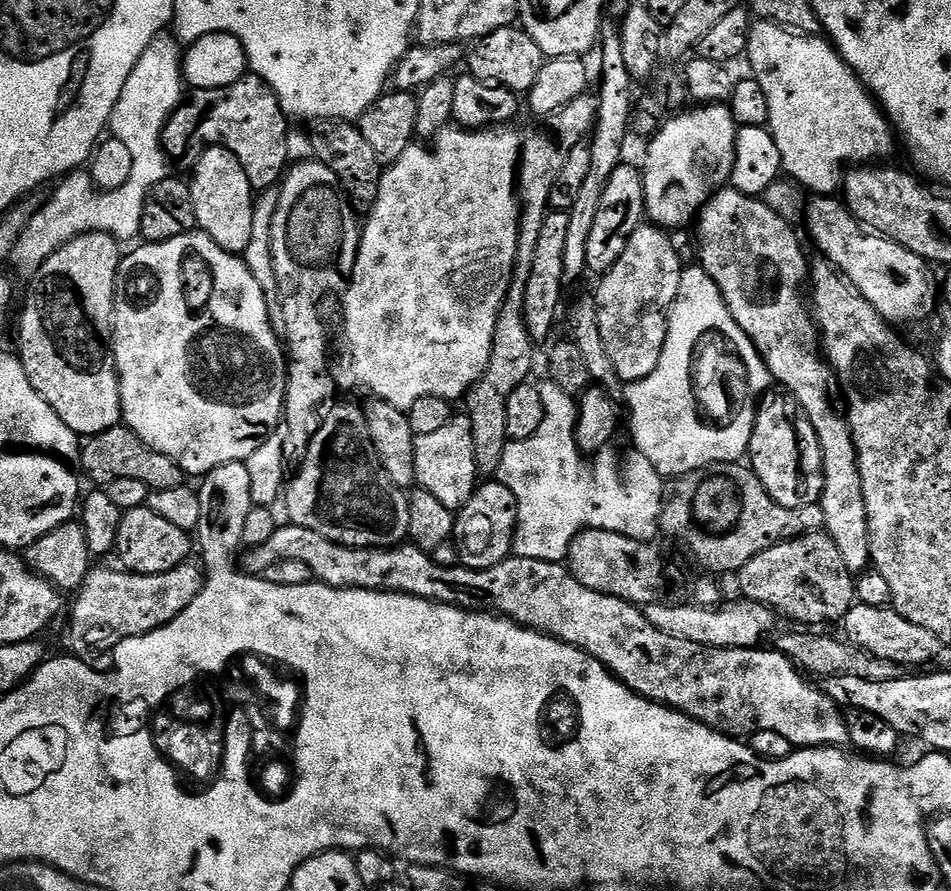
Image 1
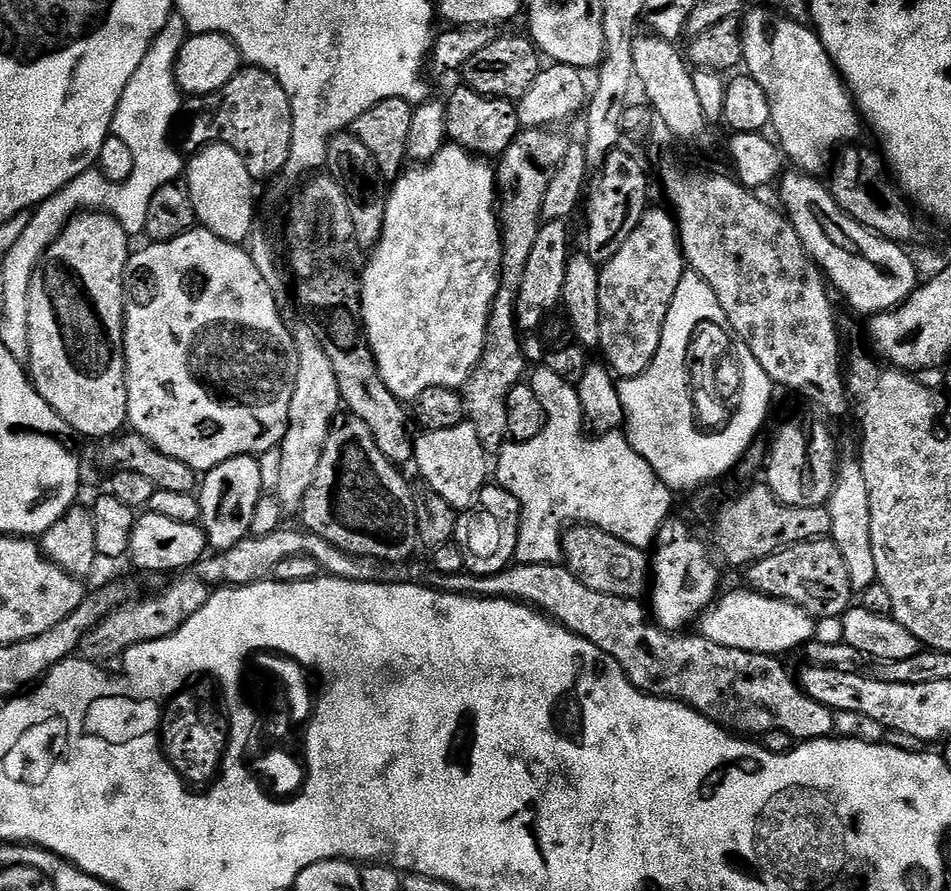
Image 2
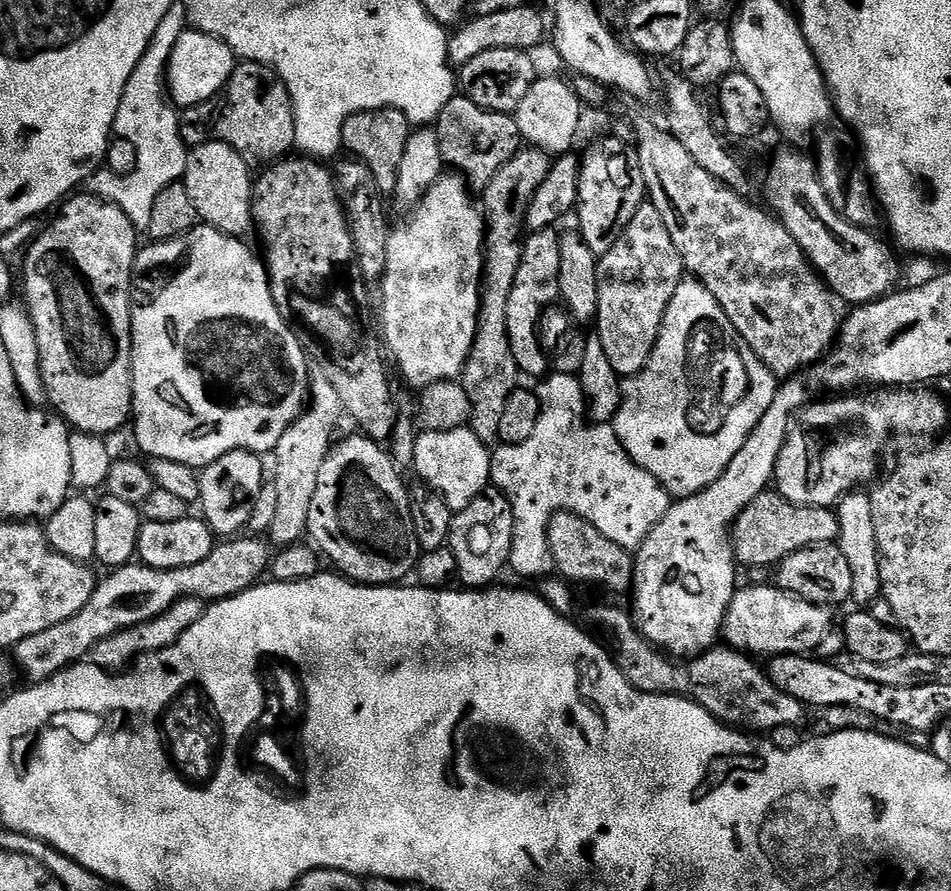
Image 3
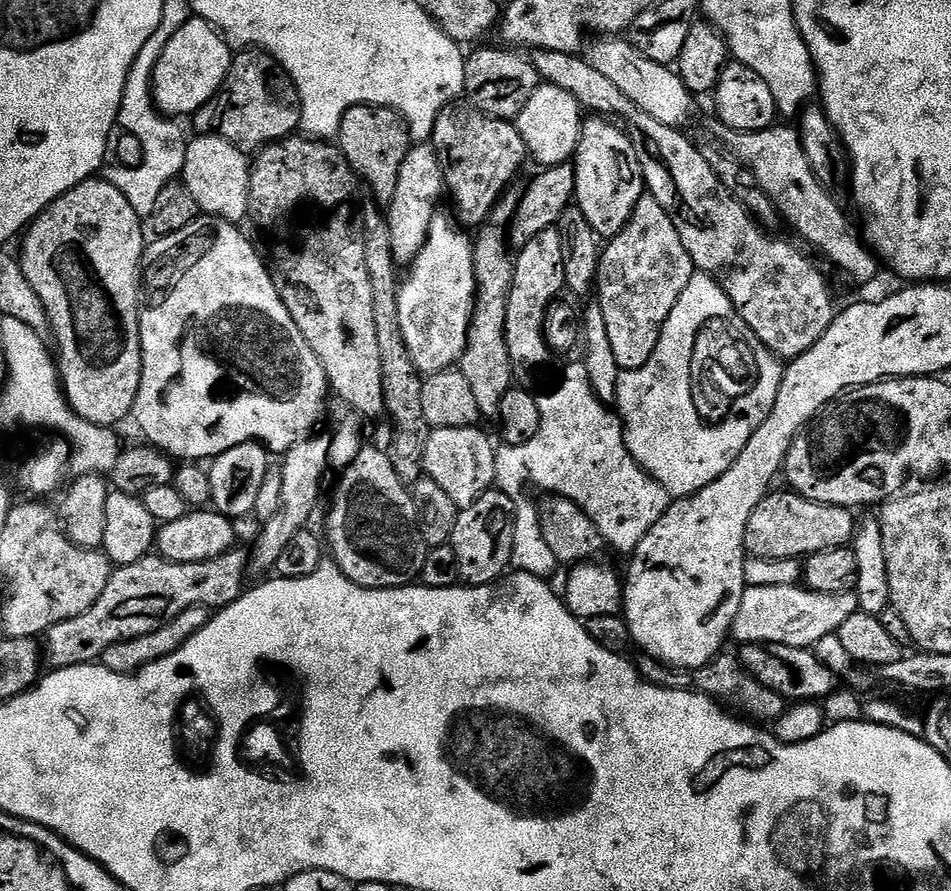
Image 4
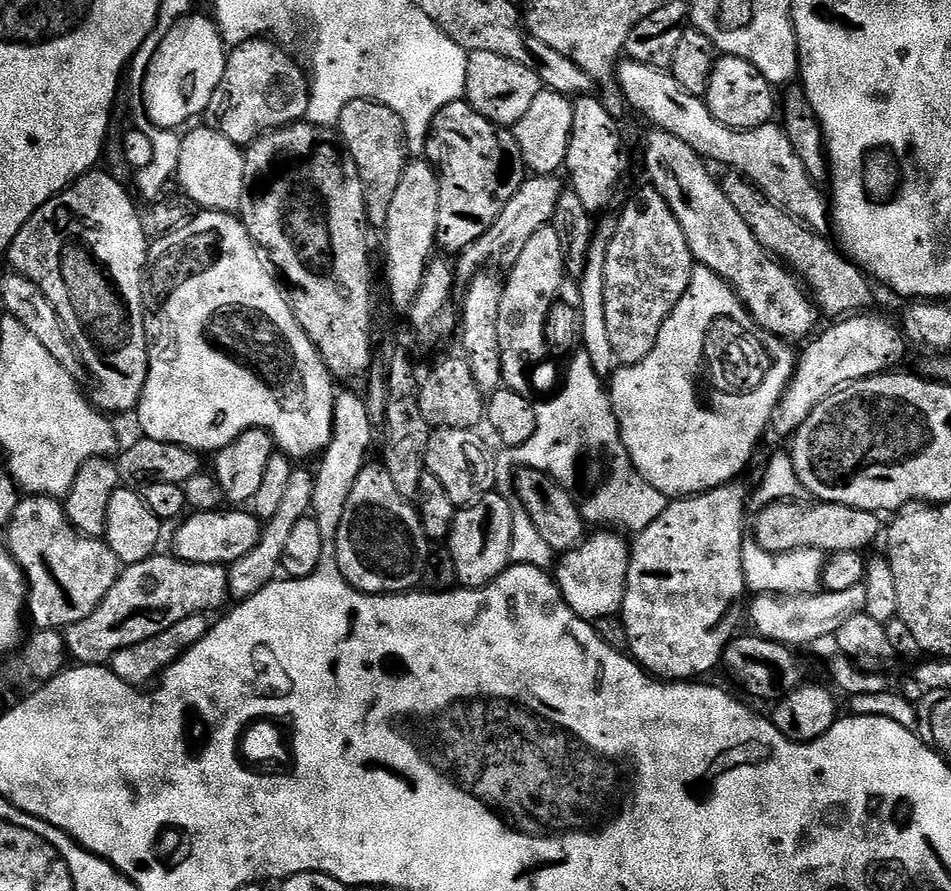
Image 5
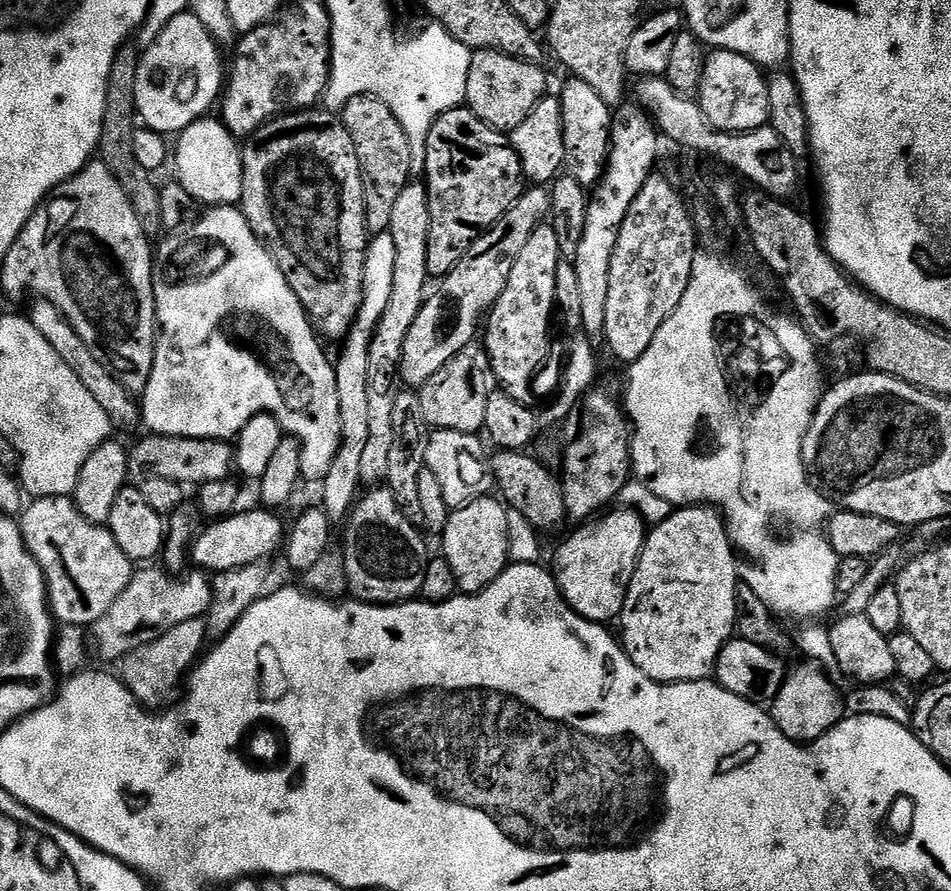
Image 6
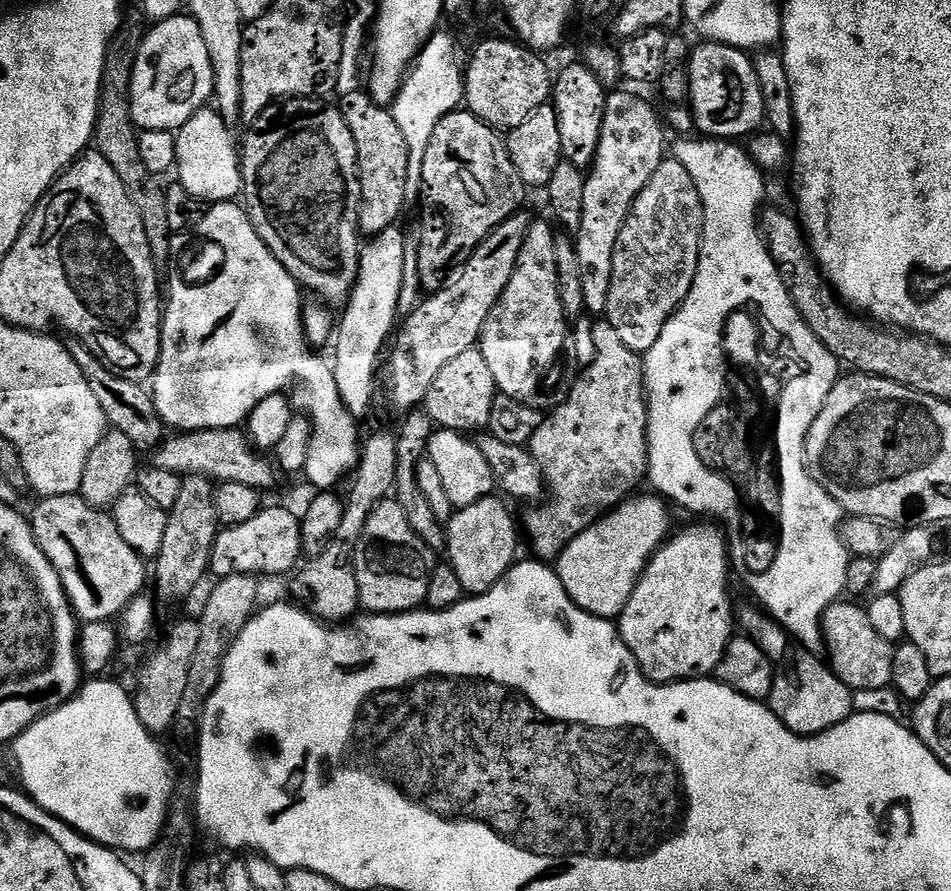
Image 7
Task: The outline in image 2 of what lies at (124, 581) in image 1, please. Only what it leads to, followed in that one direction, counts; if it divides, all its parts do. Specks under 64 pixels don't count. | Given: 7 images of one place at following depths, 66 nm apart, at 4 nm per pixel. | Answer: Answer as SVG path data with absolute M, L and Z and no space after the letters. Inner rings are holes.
M184 574L173 580L176 581L166 585L157 596L125 602L116 611L105 616L82 638L78 649L79 655L100 666L105 663L103 660L112 660L115 656L116 659L123 657L126 650L142 642L154 642L158 638L166 638L174 634L195 612L202 610L210 595L210 588L192 574Z

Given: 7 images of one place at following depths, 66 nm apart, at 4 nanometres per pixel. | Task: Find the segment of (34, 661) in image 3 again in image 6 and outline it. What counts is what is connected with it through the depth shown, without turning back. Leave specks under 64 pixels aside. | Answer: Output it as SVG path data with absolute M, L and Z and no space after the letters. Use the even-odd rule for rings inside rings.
M156 566L141 567L144 569L141 572L139 569L133 575L126 590L122 590L122 594L118 594L118 598L114 598L114 606L110 606L110 610L106 610L106 614L102 614L102 618L98 618L96 623L91 625L90 640L94 645L95 655L97 652L104 660L119 662L126 654L130 654L130 650L138 650L138 646L146 646L150 642L162 638L162 634L166 634L166 630L174 630L174 626L179 626L182 622L207 617L208 608L212 604L212 581L203 571L192 570L177 578L165 571L163 567L152 567Z

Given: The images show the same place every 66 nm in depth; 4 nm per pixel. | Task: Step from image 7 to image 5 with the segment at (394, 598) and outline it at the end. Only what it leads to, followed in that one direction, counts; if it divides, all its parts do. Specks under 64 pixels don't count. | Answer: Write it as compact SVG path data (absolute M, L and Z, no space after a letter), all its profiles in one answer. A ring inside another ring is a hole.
M369 463L354 482L338 527L337 560L342 579L350 588L357 588L368 596L399 596L411 592L421 587L420 579L428 568L428 547L430 541L422 530L420 513L414 507L413 501L398 494L393 479L383 466Z

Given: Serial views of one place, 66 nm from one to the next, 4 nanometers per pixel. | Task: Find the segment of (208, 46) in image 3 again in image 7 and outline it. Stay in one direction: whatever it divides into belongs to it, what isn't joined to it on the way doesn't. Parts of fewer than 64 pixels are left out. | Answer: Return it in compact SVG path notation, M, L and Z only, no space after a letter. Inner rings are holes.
M177 14L168 20L157 20L144 33L144 41L138 50L138 62L134 62L132 75L132 121L137 129L166 130L176 132L189 118L213 99L214 70L210 66L210 54L198 30L198 22L187 14Z

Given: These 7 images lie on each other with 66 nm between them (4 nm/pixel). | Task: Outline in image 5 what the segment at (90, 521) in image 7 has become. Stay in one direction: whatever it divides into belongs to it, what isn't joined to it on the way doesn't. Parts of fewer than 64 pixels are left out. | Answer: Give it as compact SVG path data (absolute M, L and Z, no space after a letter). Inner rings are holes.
M25 495L17 503L12 519L6 525L8 551L12 553L24 572L28 582L28 598L26 612L36 623L37 629L55 628L63 630L72 624L82 622L82 618L90 618L94 610L110 594L110 586L120 577L122 565L120 559L110 550L110 546L103 539L95 536L83 536L68 520L64 512L63 503L55 496Z

